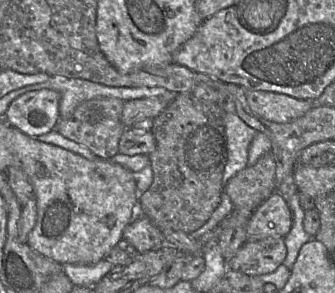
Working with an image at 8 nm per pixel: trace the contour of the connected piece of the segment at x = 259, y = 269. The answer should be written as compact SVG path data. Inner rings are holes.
M267 237L245 242L227 265L249 276L269 274L283 264L286 255L287 248L282 237Z

